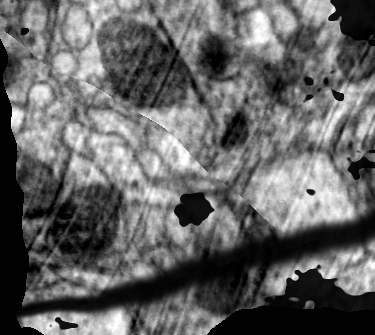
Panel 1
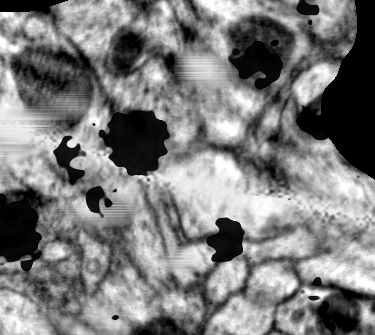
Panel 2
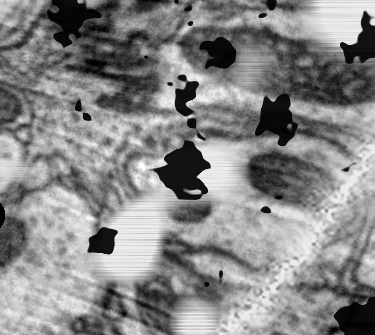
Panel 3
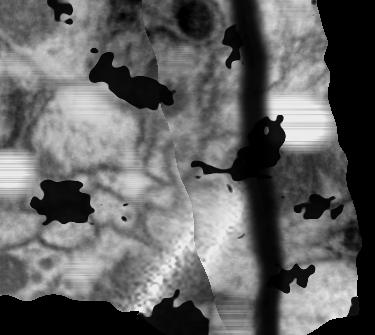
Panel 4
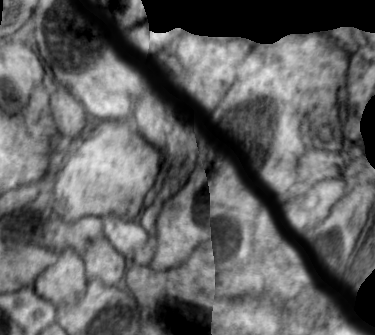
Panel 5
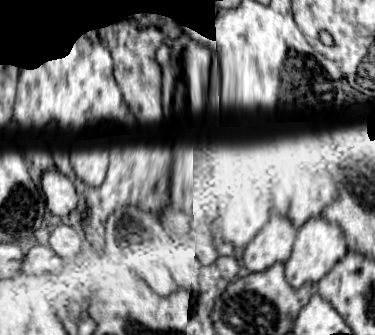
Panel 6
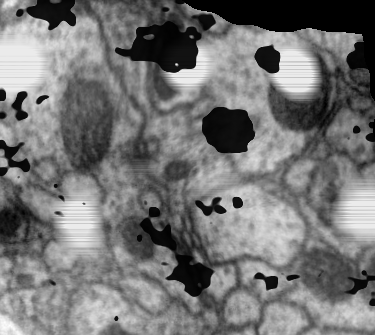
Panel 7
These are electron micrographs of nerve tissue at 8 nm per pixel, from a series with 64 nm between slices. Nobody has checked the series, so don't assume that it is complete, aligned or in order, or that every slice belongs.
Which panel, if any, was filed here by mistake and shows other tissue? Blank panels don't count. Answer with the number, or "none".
3

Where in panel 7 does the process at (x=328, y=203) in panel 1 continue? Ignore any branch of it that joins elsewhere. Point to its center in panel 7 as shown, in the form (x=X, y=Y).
(x=237, y=221)

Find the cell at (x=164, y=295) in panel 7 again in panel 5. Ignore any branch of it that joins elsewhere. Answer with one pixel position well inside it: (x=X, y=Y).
(x=233, y=284)

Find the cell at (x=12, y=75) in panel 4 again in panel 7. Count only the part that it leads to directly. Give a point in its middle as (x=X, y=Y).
(x=298, y=177)

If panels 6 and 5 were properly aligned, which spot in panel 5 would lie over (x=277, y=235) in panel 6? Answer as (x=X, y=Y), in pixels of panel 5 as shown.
(x=99, y=259)

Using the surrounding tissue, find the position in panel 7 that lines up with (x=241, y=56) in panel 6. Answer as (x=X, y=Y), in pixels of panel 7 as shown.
(x=232, y=72)

